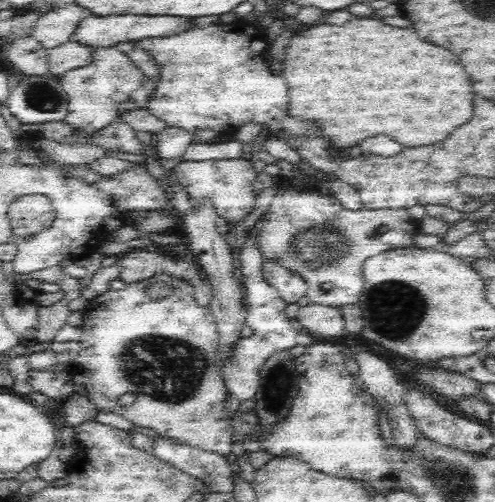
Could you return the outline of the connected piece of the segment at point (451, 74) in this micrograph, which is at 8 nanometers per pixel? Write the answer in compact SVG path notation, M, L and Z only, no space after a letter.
M364 18L350 19L344 25L316 25L316 27L310 27L310 29L295 35L296 37L289 41L290 45L286 47L288 61L282 63L284 79L290 87L288 89L290 99L287 101L287 113L290 117L298 117L298 119L304 121L316 121L321 135L325 135L334 148L346 149L346 147L357 145L362 139L368 139L368 137L374 137L374 135L388 135L394 141L398 141L402 147L432 145L432 143L438 143L438 141L446 139L458 125L464 125L472 117L472 97L474 97L472 83L470 83L468 75L464 73L464 67L458 61L458 57L454 53L450 53L448 49L430 45L428 41L420 41L420 38L416 37L416 32L411 29L398 29L398 27L390 27L382 21L376 21L374 18Z

